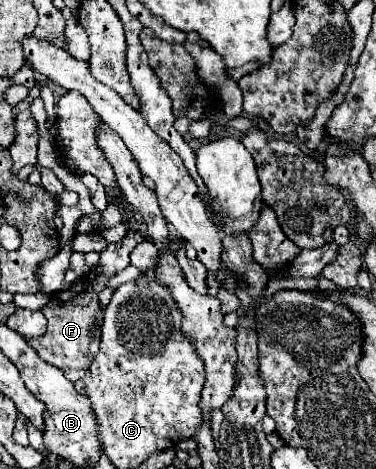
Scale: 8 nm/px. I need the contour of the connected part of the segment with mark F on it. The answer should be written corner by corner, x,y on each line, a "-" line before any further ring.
126,235
122,241
108,245
104,251
100,251
100,263
84,277
78,277
66,291
58,291
52,295
50,303
42,309
42,313
48,319
48,331
40,339
30,339
28,343
38,351
38,355
50,363
62,369
70,381
78,381
80,377
86,375
94,355
98,353
98,341
100,341
100,331
94,333
94,317
98,313
98,291
106,287
106,281
122,271
124,267
130,265
130,253
132,249
142,243
142,235

